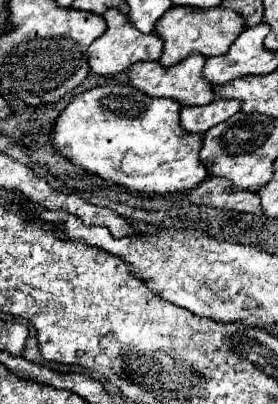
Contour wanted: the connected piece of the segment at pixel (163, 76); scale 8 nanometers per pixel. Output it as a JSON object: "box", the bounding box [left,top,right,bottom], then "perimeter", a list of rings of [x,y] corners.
{"box":[127,53,213,105],"perimeter":[[[193,53],[181,63],[177,63],[175,67],[163,67],[157,61],[135,63],[129,67],[127,75],[129,75],[129,85],[133,85],[135,89],[139,89],[149,97],[169,97],[181,105],[207,105],[213,101],[213,93],[211,93],[213,87],[203,79],[203,65],[205,65],[203,55]]]}

